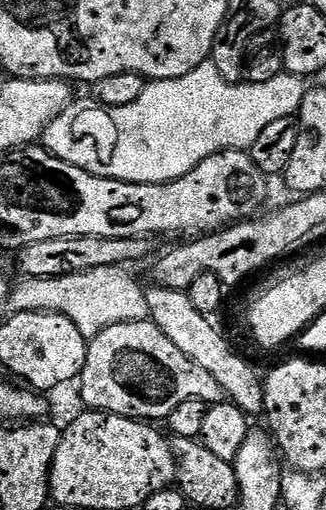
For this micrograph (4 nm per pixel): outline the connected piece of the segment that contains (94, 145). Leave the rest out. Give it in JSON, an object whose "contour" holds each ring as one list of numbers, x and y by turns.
{"contour":[[210,61,199,65,199,69,191,69,191,73,187,73,187,77,155,79,146,82,143,89,143,97,139,97,139,101,134,101,131,105,123,105,122,107,92,105,93,107,84,107,83,104,77,103,78,101,70,102,65,112,59,117,55,117,55,121,51,121,51,125,46,129,43,136,43,146,46,151,50,151,55,157,59,157,71,165,79,165,83,169,87,169,91,174,98,175,104,179,122,179,128,183,166,183,172,179,183,177,191,169,195,169,195,165,199,165,199,161,211,157,216,151,243,151,249,149,255,145,255,141,259,138,259,133,262,133,263,129,267,128,267,125,274,124,280,118,296,116,306,90,307,83,302,76,288,73,283,73,279,77,271,77,271,81,263,81,262,83,251,83,248,81,229,83,221,76,219,69,215,69,215,65]]}

